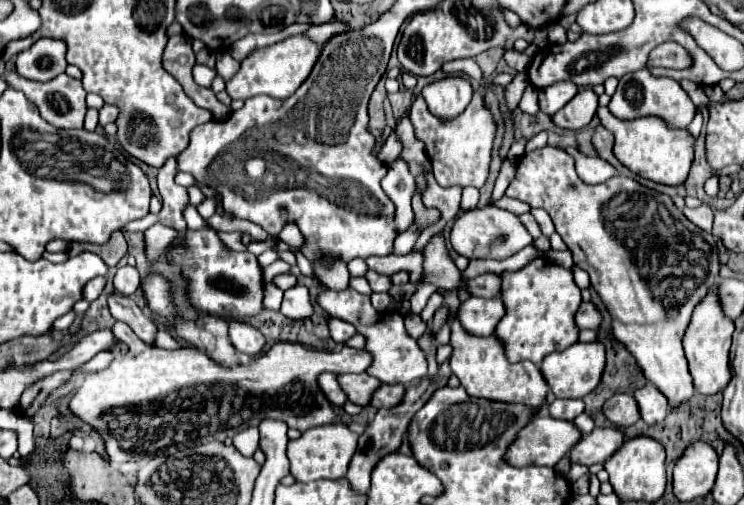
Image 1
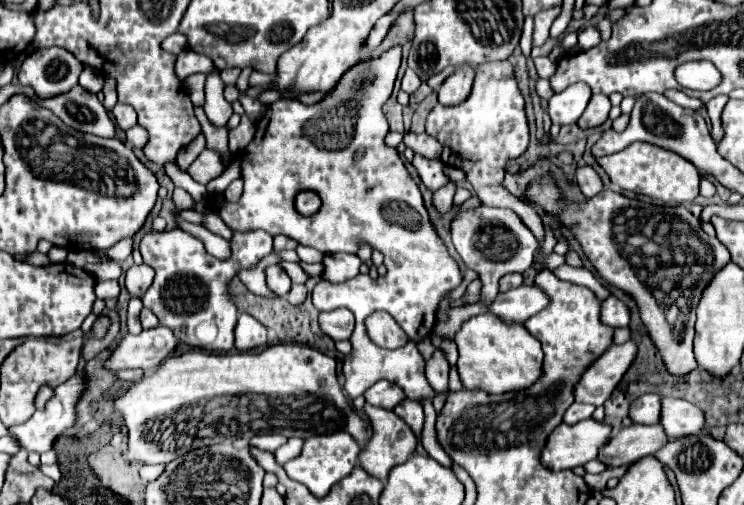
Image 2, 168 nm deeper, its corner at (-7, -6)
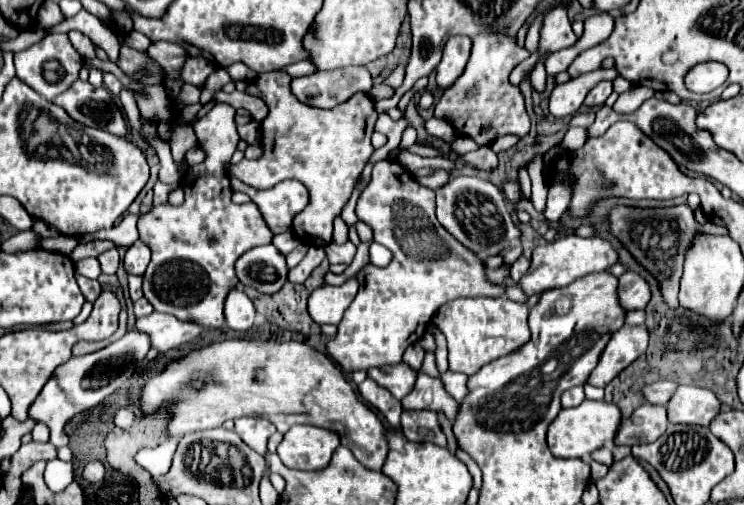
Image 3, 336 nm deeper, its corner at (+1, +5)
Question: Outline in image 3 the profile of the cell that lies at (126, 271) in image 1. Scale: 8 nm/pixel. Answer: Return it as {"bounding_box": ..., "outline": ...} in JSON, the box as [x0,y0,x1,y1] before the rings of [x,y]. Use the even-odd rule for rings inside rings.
{"bounding_box":[124,239,150,275],"outline":[[[138,239],[136,243],[132,243],[124,255],[124,269],[130,275],[142,275],[146,271],[150,263],[150,249],[142,245],[142,241]]]}

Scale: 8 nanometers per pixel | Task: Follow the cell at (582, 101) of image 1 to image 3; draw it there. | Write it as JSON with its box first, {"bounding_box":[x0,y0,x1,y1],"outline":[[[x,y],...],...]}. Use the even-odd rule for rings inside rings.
{"bounding_box":[584,81,612,107],"outline":[[[600,81],[588,95],[584,105],[588,107],[596,107],[596,105],[604,105],[604,101],[610,97],[612,93],[612,81]]]}

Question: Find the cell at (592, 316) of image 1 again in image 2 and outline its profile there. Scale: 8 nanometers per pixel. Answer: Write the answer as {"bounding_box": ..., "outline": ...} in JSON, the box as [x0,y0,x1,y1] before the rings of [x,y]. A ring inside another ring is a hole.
{"bounding_box":[600,296,630,328],"outline":[[[610,296],[610,298],[606,298],[602,302],[600,320],[602,320],[602,324],[608,324],[610,328],[624,328],[624,326],[628,326],[630,312],[624,306],[624,302],[620,302],[614,296]]]}

